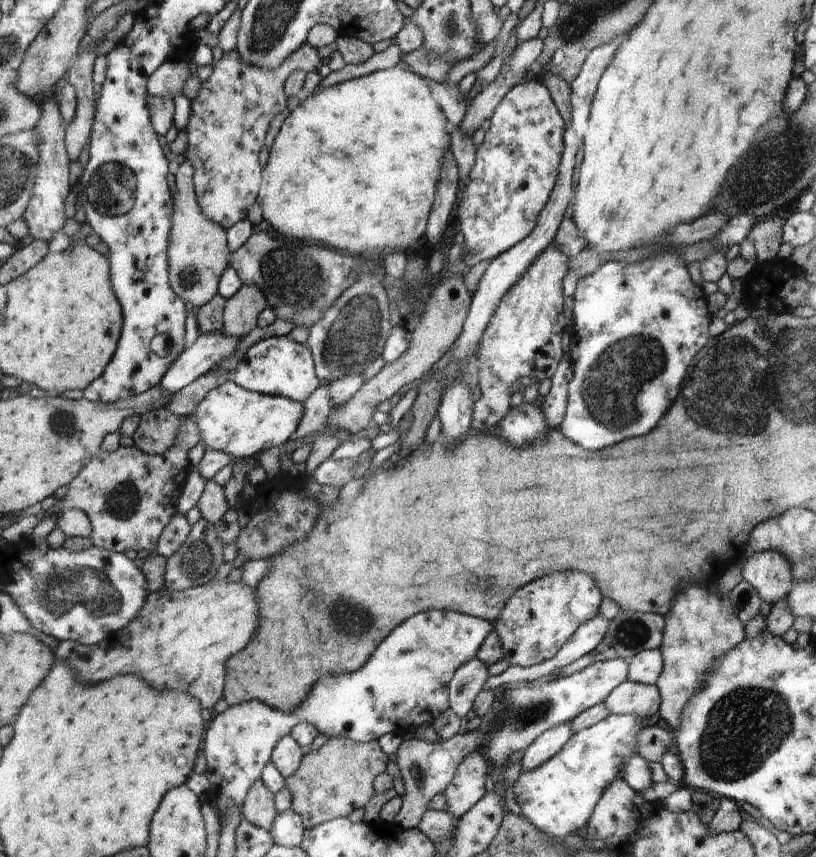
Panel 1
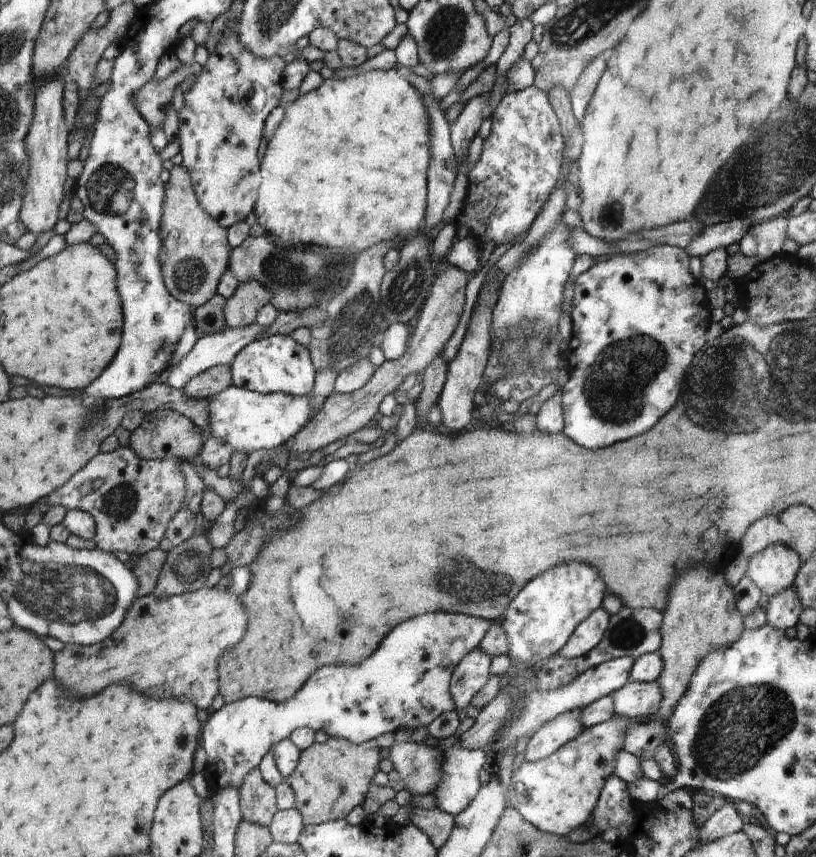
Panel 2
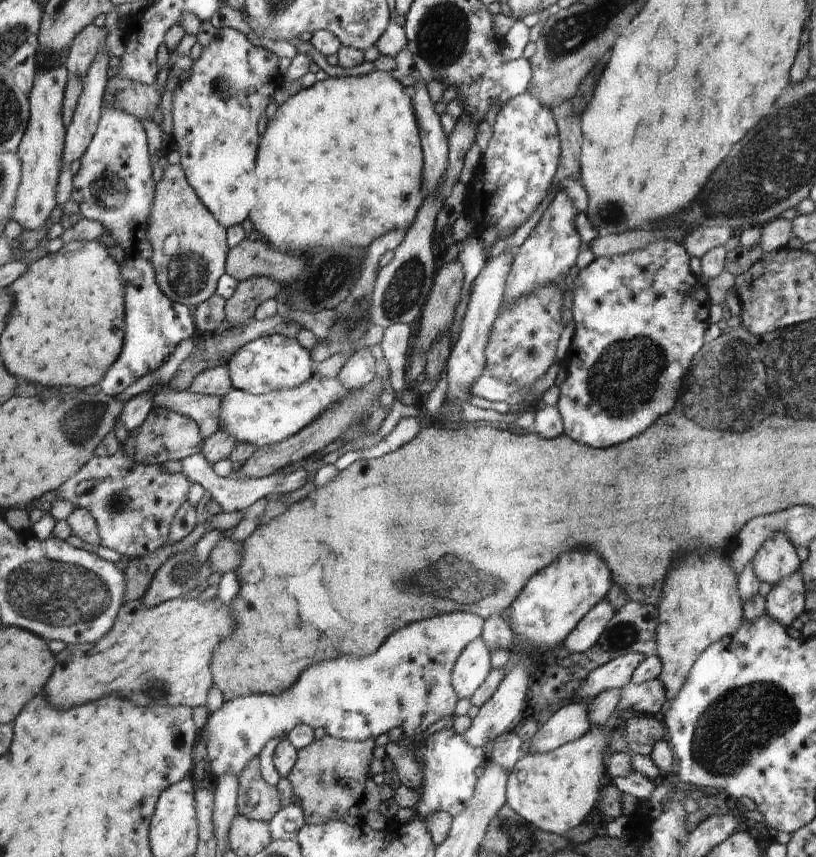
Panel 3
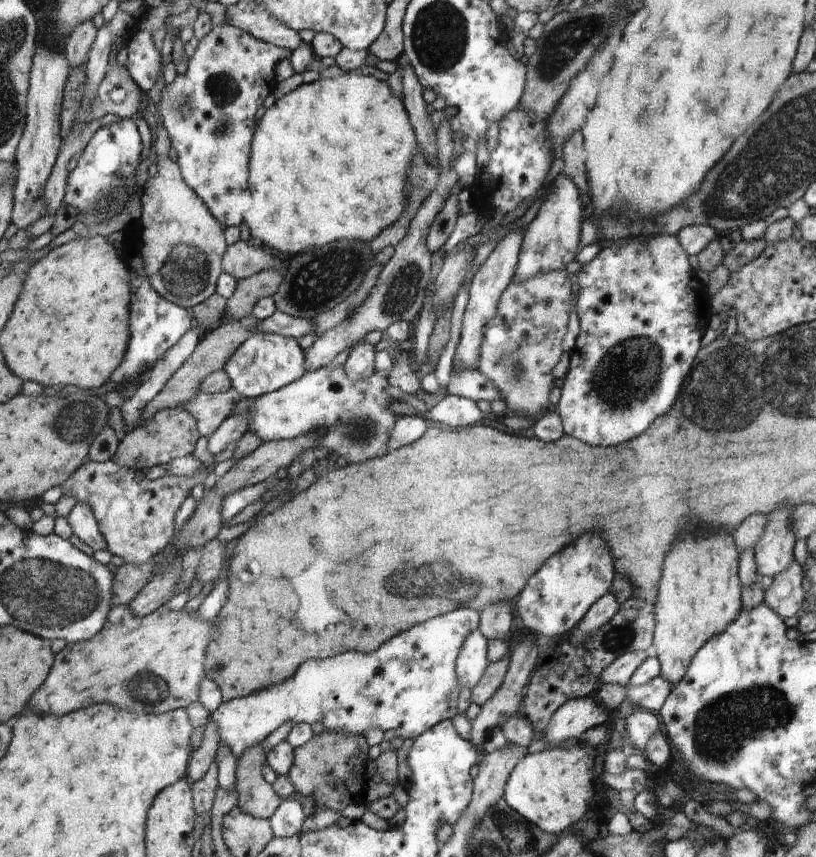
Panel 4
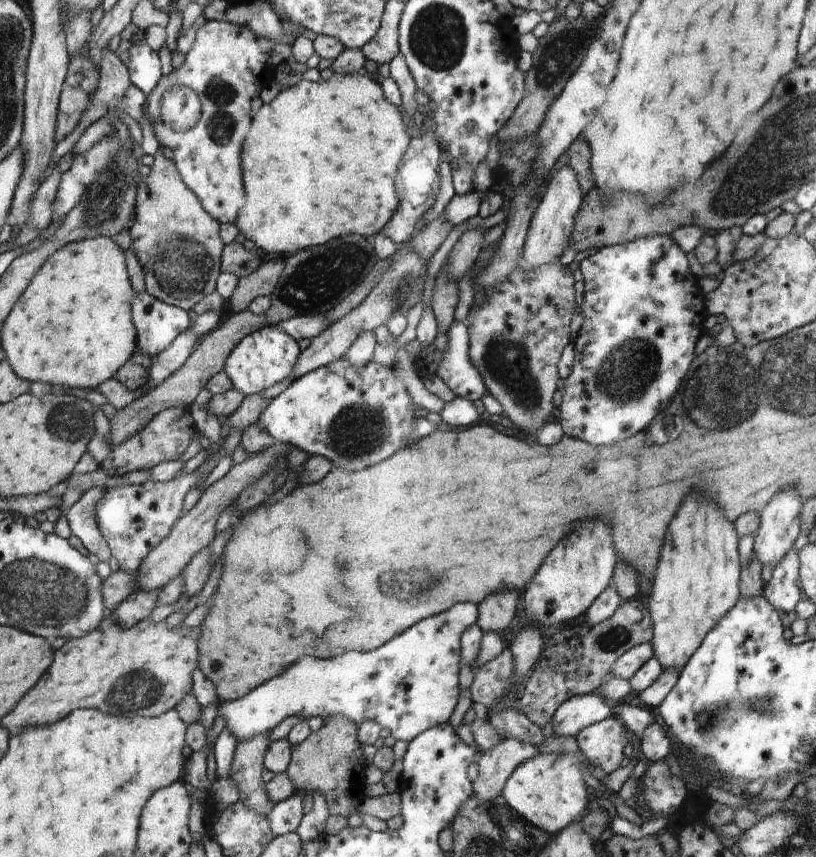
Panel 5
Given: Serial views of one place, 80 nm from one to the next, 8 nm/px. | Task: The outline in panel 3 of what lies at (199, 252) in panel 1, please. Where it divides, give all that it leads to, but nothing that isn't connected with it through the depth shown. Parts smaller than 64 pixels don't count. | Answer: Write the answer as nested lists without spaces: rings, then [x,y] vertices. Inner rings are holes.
[[[165,160],[162,165],[162,179],[157,184],[157,196],[147,232],[153,248],[152,263],[156,269],[157,283],[165,295],[175,303],[193,309],[216,294],[217,283],[226,273],[230,248],[226,244],[226,230],[190,186],[185,169],[178,163],[165,163]],[[169,236],[178,238],[178,249],[173,255],[165,255],[162,249],[164,240]]]

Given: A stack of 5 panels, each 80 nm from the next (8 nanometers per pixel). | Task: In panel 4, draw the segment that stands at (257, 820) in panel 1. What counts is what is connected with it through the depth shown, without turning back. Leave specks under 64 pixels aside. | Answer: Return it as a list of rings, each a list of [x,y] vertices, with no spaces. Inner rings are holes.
[[[264,742],[250,747],[244,755],[239,756],[233,788],[238,792],[237,805],[244,812],[269,819],[284,799],[281,799],[272,785],[264,780],[263,766],[267,752],[263,744]]]

